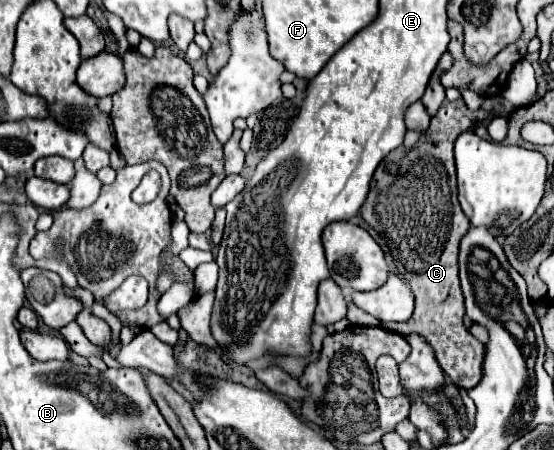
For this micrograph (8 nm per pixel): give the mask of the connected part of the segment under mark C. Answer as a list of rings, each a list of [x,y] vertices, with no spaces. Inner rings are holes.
[[[464,99],[444,101],[414,149],[398,147],[382,159],[372,177],[370,193],[360,207],[364,221],[388,243],[394,267],[416,295],[416,309],[408,321],[382,322],[381,327],[402,335],[416,333],[424,337],[424,341],[434,349],[442,371],[464,389],[472,389],[482,379],[486,347],[472,337],[462,323],[464,297],[458,279],[458,243],[470,229],[470,221],[456,199],[454,141],[460,133],[470,131],[476,121],[490,117],[492,115],[482,109],[470,111]]]

